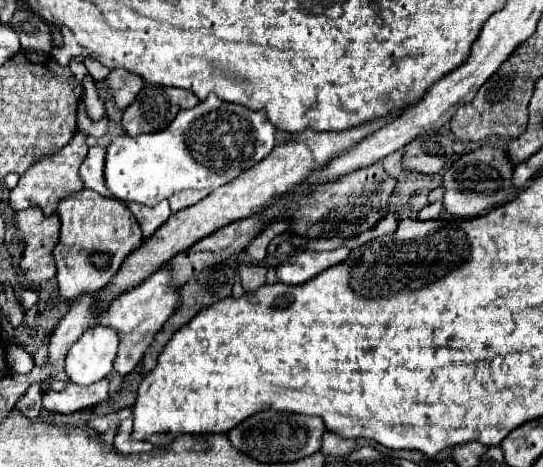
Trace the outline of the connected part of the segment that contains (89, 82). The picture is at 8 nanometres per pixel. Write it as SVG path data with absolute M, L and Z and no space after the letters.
M87 74L87 78L83 80L83 86L85 86L85 96L83 96L83 102L87 104L87 112L93 120L99 120L103 118L105 114L105 106L101 102L101 98L97 96L97 86L93 82L93 78Z

